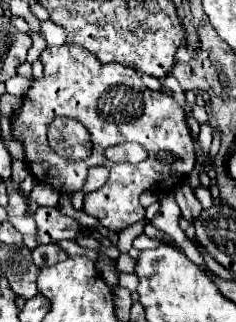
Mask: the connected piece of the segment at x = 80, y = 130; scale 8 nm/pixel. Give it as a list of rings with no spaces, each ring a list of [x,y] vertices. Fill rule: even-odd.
[[[63,116],[49,124],[49,144],[57,154],[69,160],[87,158],[91,152],[91,138],[87,128],[81,122]]]

